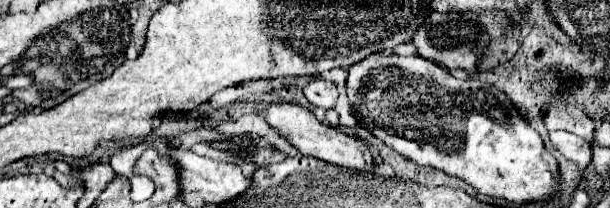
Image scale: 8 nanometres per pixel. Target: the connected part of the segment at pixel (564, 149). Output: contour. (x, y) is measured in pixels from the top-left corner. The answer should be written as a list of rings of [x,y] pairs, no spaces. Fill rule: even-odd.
[[[554,131],[554,133],[550,133],[550,141],[568,161],[574,161],[580,169],[586,169],[586,165],[592,159],[590,145],[578,135],[564,133],[564,131]]]

